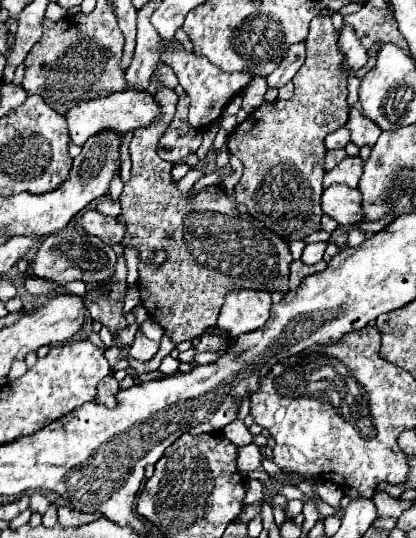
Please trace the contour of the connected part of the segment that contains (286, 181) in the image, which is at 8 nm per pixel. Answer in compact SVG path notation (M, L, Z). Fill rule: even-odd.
M313 18L307 36L307 58L305 64L293 78L293 96L289 100L263 102L253 110L245 122L241 122L231 134L227 148L243 164L243 176L235 186L235 198L239 204L247 206L247 212L271 228L285 240L303 240L313 232L313 226L321 224L321 194L323 194L323 158L325 158L325 136L345 126L349 118L347 106L347 76L343 74L343 61L337 46L337 32L329 18Z

